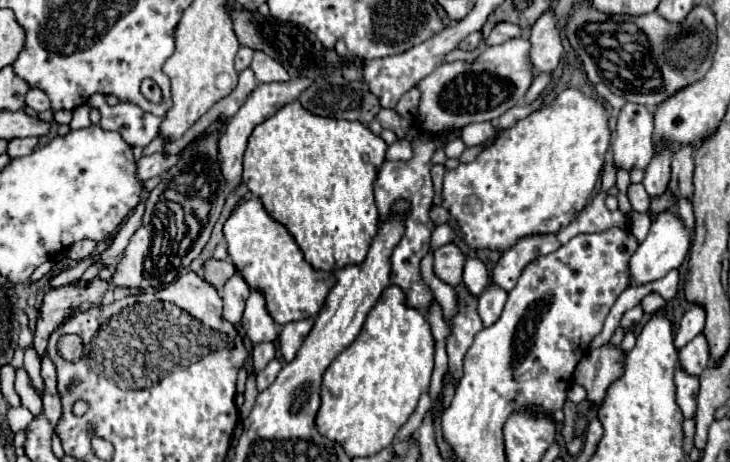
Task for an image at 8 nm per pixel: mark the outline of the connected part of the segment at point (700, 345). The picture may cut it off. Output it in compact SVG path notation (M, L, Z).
M704 334L696 336L680 350L680 366L694 376L698 376L708 366L708 358L710 358L710 346Z

